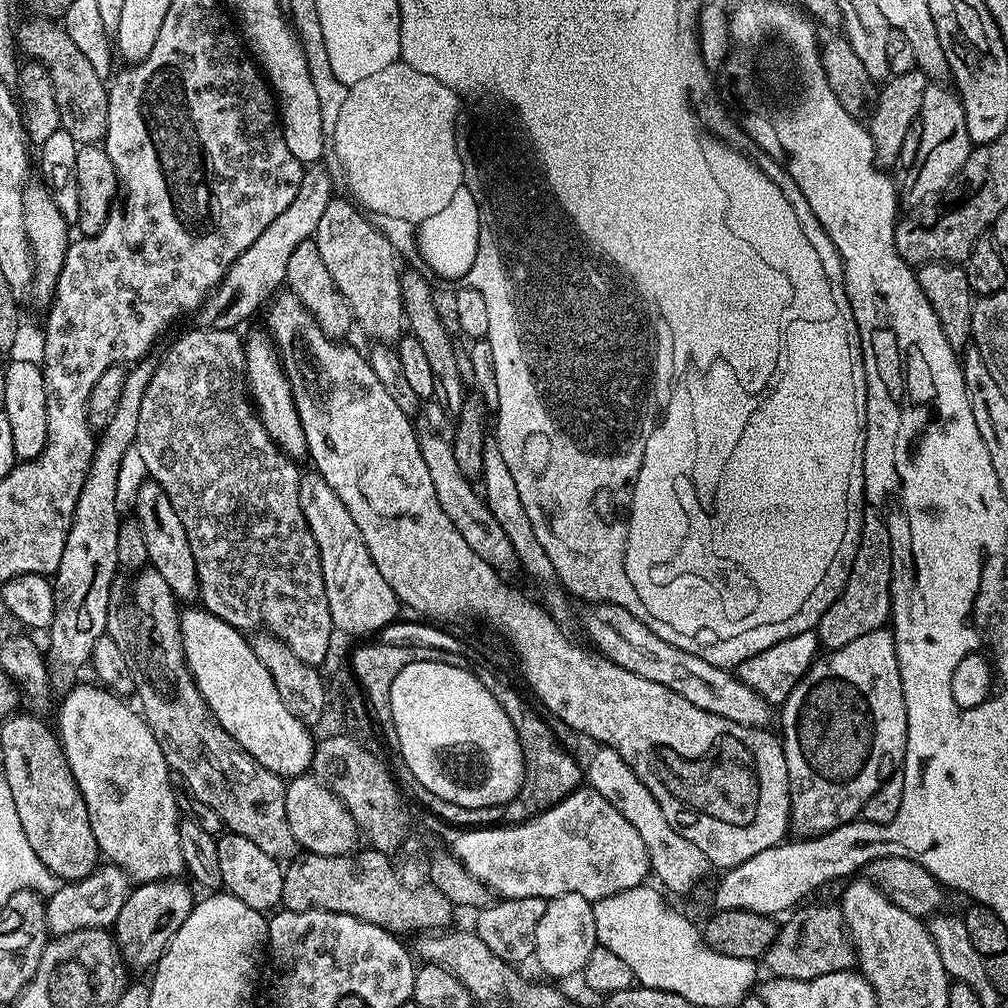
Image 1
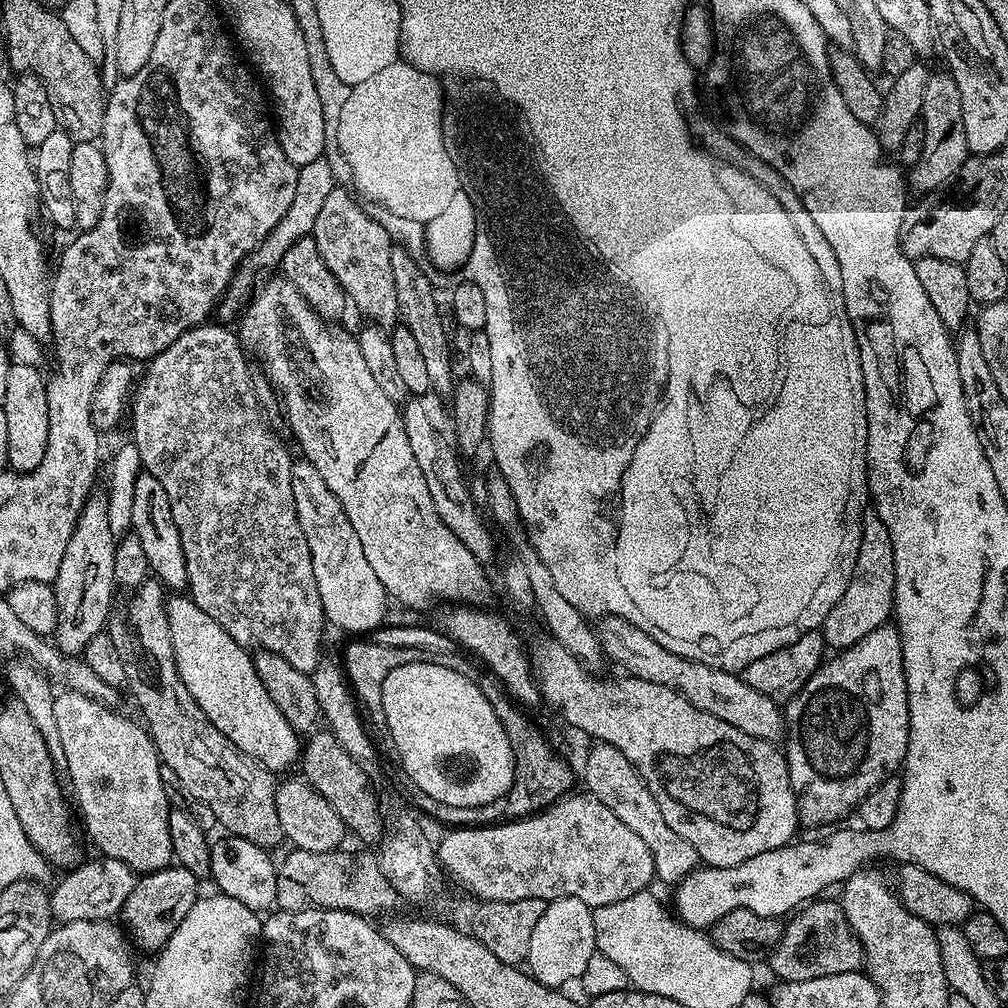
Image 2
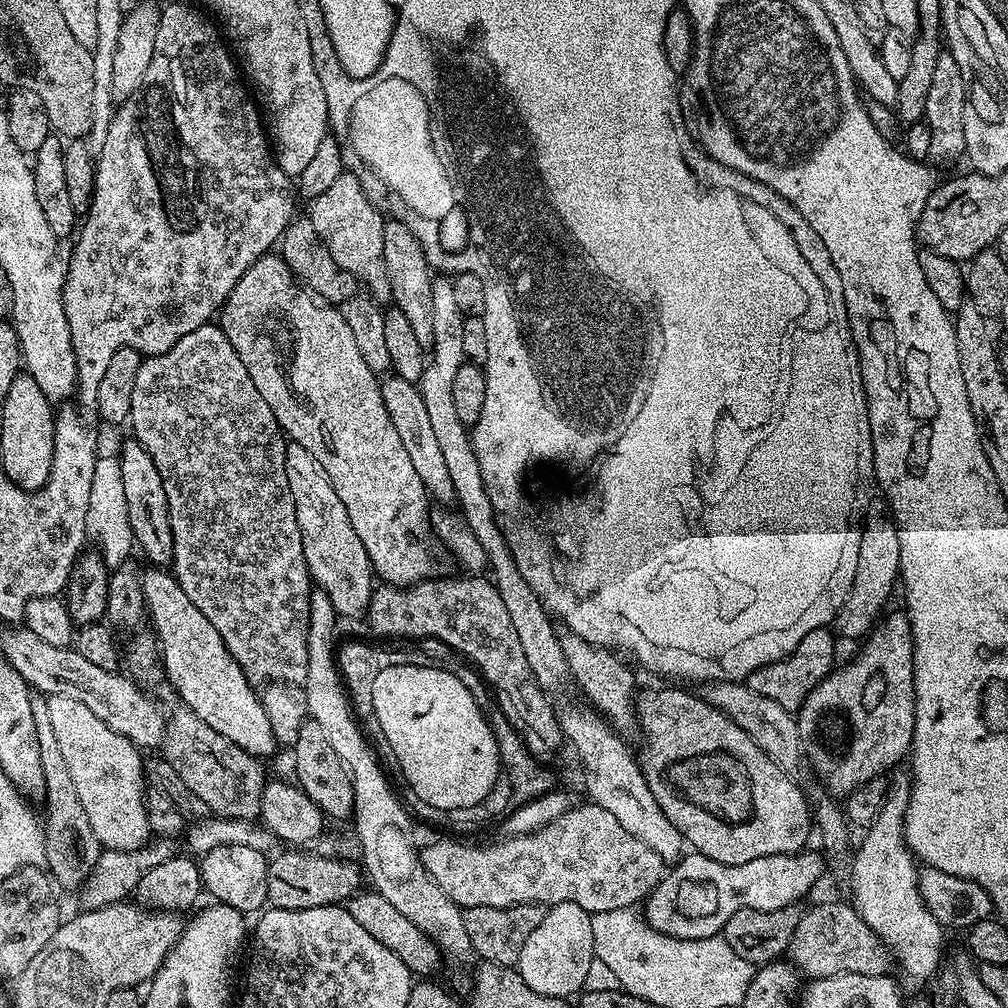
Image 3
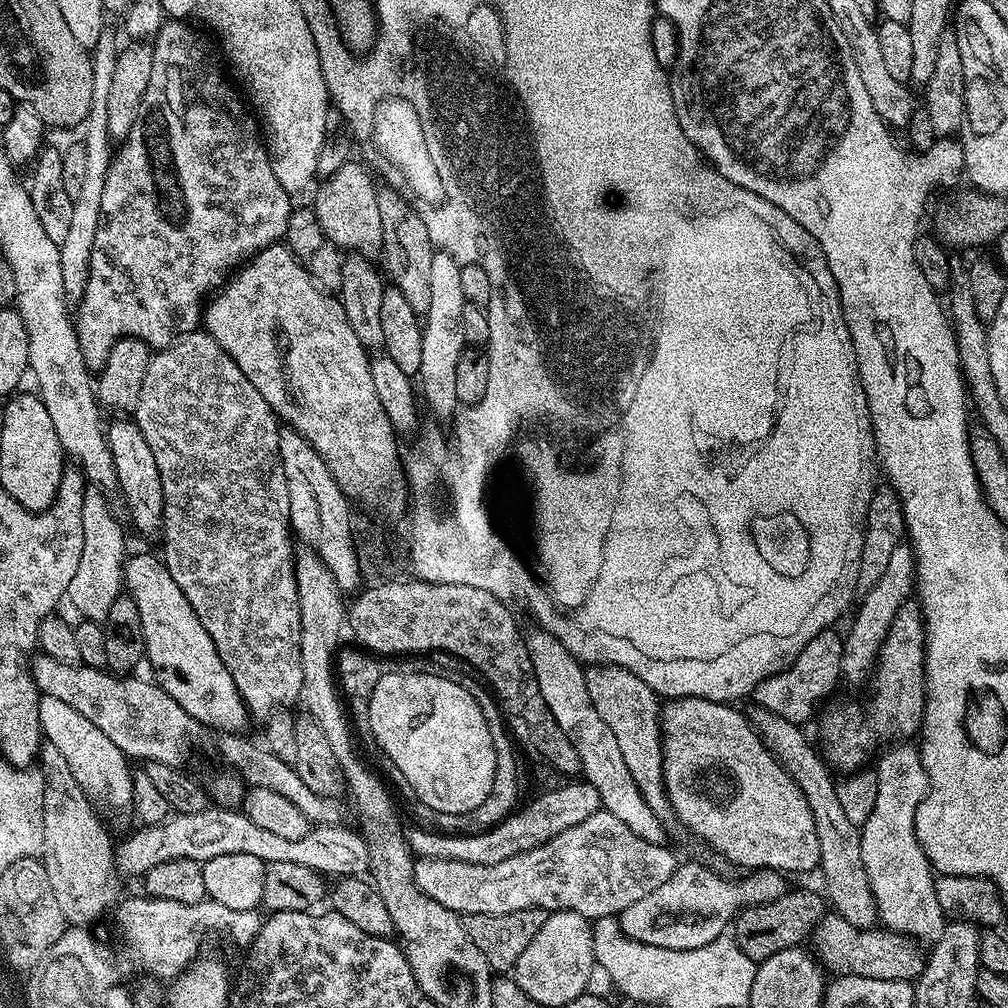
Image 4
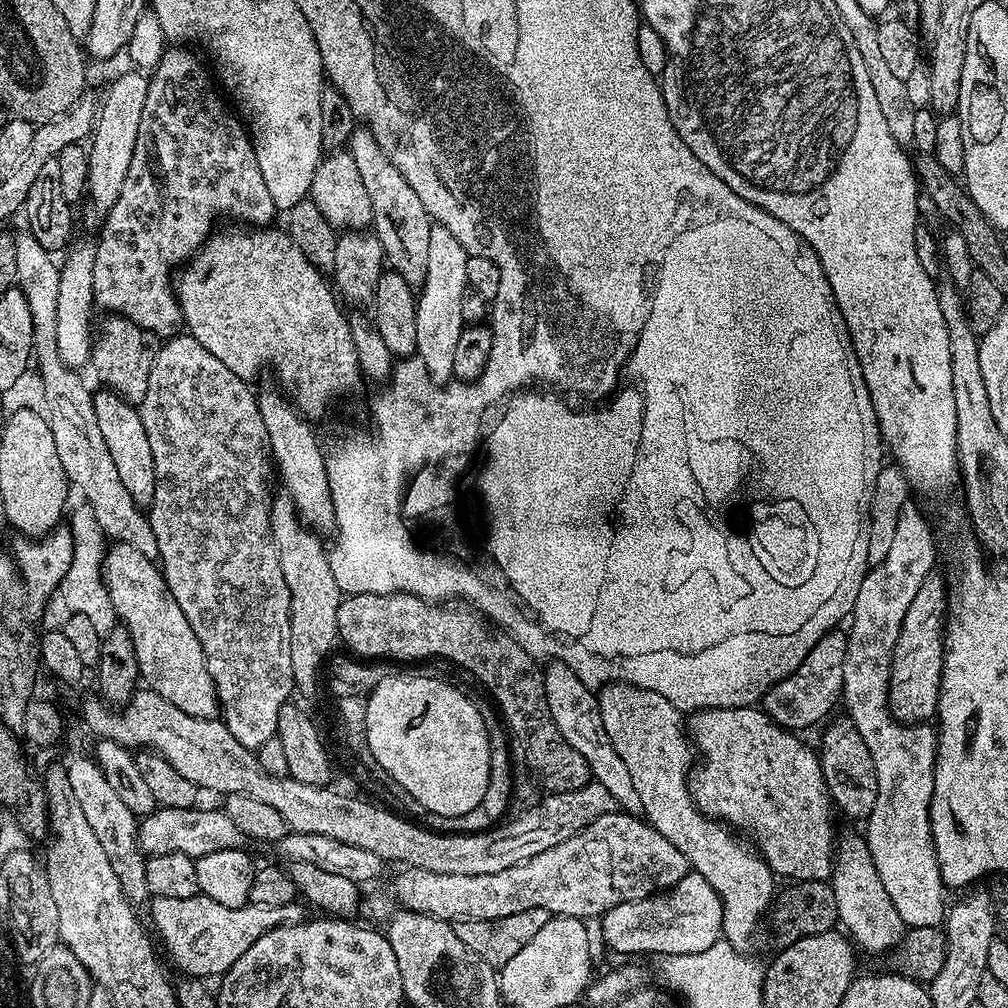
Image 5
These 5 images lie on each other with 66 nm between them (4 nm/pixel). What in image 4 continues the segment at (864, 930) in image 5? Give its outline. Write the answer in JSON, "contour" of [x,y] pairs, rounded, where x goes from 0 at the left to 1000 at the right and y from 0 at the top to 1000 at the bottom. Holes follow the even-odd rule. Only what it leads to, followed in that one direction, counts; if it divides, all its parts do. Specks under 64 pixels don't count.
{"contour":[[[749,701],[748,706],[744,708],[744,713],[746,715],[746,719],[750,722],[750,727],[756,732],[756,736],[763,742],[766,746],[766,749],[770,751],[771,756],[774,757],[778,763],[784,768],[784,772],[787,776],[790,777],[796,784],[798,791],[800,792],[800,796],[804,800],[804,806],[808,808],[808,823],[812,823],[812,843],[813,844],[813,860],[812,862],[813,868],[817,868],[817,881],[816,884],[819,886],[819,893],[822,898],[825,897],[827,900],[828,908],[835,909],[839,911],[841,915],[846,917],[847,919],[851,919],[852,921],[868,921],[871,917],[871,910],[869,908],[869,896],[867,895],[867,887],[863,883],[863,875],[859,871],[859,863],[855,859],[855,839],[853,838],[853,821],[847,815],[843,815],[843,811],[835,805],[835,796],[831,796],[831,784],[829,783],[829,774],[827,773],[827,766],[824,761],[819,757],[816,749],[808,741],[806,743],[806,738],[802,735],[802,730],[798,727],[799,723],[795,721],[793,718],[789,718],[788,716],[784,716],[780,712],[774,712],[772,708],[768,708],[767,706],[761,705],[759,702]]]}

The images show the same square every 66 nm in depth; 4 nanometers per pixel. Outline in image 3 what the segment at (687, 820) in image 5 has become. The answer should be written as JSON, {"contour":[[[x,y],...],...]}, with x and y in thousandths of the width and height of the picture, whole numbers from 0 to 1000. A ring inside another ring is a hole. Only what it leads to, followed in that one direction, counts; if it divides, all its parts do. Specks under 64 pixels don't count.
{"contour":[[[557,626],[556,636],[558,649],[562,649],[564,670],[569,679],[579,686],[578,693],[600,711],[613,726],[617,728],[629,726],[633,716],[631,712],[633,682],[631,683],[630,669],[611,652],[613,650],[610,646],[579,636],[567,626]]]}

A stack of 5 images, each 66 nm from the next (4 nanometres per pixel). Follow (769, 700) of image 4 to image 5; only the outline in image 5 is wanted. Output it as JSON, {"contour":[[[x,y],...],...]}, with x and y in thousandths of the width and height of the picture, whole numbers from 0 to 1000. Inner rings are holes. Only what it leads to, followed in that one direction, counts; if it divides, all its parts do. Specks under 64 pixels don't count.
{"contour":[[[826,625],[815,633],[812,633],[808,645],[804,645],[804,649],[800,649],[796,661],[792,661],[792,665],[788,665],[788,669],[776,673],[776,677],[769,679],[759,688],[756,695],[758,707],[769,718],[774,718],[783,724],[806,722],[813,713],[816,715],[822,709],[820,706],[828,698],[830,701],[837,686],[835,660],[839,658],[840,640],[841,628],[837,625]]]}

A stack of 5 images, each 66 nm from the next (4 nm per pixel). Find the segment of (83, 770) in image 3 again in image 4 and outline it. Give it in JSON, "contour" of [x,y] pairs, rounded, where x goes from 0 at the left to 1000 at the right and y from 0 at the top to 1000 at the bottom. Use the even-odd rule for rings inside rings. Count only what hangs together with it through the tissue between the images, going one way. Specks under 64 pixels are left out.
{"contour":[[[43,689],[39,698],[38,716],[43,733],[58,740],[62,752],[65,752],[65,760],[69,760],[69,768],[73,768],[77,780],[81,780],[88,794],[96,799],[107,794],[111,802],[126,803],[130,799],[132,759],[128,751],[117,744],[117,740],[113,740],[113,736],[109,736],[109,732],[105,732],[105,728],[101,728],[97,720],[93,720],[93,716],[89,716],[89,712],[83,712],[71,700],[58,692]]]}

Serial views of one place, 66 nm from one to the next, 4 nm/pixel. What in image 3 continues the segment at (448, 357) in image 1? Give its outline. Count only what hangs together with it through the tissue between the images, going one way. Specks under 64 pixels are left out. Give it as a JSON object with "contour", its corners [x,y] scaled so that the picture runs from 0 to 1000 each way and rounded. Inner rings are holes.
{"contour":[[[385,216],[381,220],[379,252],[383,256],[383,272],[387,276],[388,301],[399,308],[407,318],[418,343],[423,347],[428,346],[431,339],[431,270],[427,265],[426,251],[416,243],[415,236],[408,231],[406,224],[395,217]]]}

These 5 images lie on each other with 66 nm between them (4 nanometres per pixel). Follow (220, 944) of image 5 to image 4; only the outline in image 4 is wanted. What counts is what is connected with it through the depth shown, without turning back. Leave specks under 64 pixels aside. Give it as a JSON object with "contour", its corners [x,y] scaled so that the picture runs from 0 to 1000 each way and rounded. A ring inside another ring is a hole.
{"contour":[[[146,887],[138,888],[128,893],[120,892],[114,898],[115,917],[120,927],[131,936],[131,944],[140,962],[148,964],[151,967],[148,969],[159,974],[170,973],[195,951],[199,947],[198,939],[202,932],[209,925],[241,938],[249,938],[250,932],[258,926],[260,909],[254,903],[228,903],[228,899],[220,899],[205,891],[195,897],[186,897]]]}

